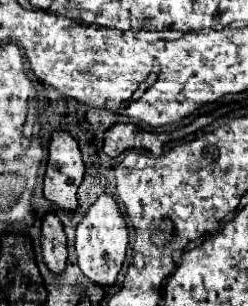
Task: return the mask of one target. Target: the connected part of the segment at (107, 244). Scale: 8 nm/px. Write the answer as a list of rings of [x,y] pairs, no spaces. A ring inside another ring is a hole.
[[[110,195],[98,197],[96,203],[90,205],[84,219],[76,227],[78,267],[92,283],[96,283],[100,287],[112,287],[122,269],[126,247],[128,247],[128,227],[126,227],[126,221],[124,221],[114,197],[110,197]]]

